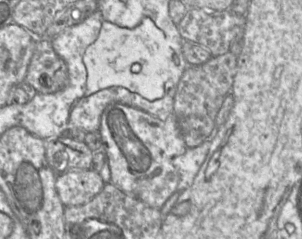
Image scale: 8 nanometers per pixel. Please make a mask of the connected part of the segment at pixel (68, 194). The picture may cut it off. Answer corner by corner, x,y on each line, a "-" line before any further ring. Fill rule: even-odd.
92,169
68,171
57,176
55,182
59,198
65,207
88,203
104,186
100,172

